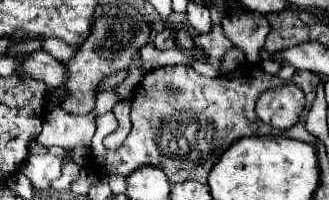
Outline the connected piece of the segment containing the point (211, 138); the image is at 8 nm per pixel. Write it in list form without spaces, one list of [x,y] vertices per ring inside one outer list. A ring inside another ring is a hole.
[[[243,63],[237,71],[215,79],[199,75],[189,65],[161,67],[145,73],[131,101],[133,129],[129,137],[119,149],[107,151],[105,167],[91,169],[99,175],[115,173],[127,177],[141,165],[155,165],[165,171],[171,183],[183,183],[189,179],[207,183],[213,165],[237,139],[259,133],[261,119],[255,113],[255,103],[261,93],[283,83],[283,79],[269,75],[261,65],[253,63]],[[167,85],[175,85],[179,93],[169,95],[165,91]]]

